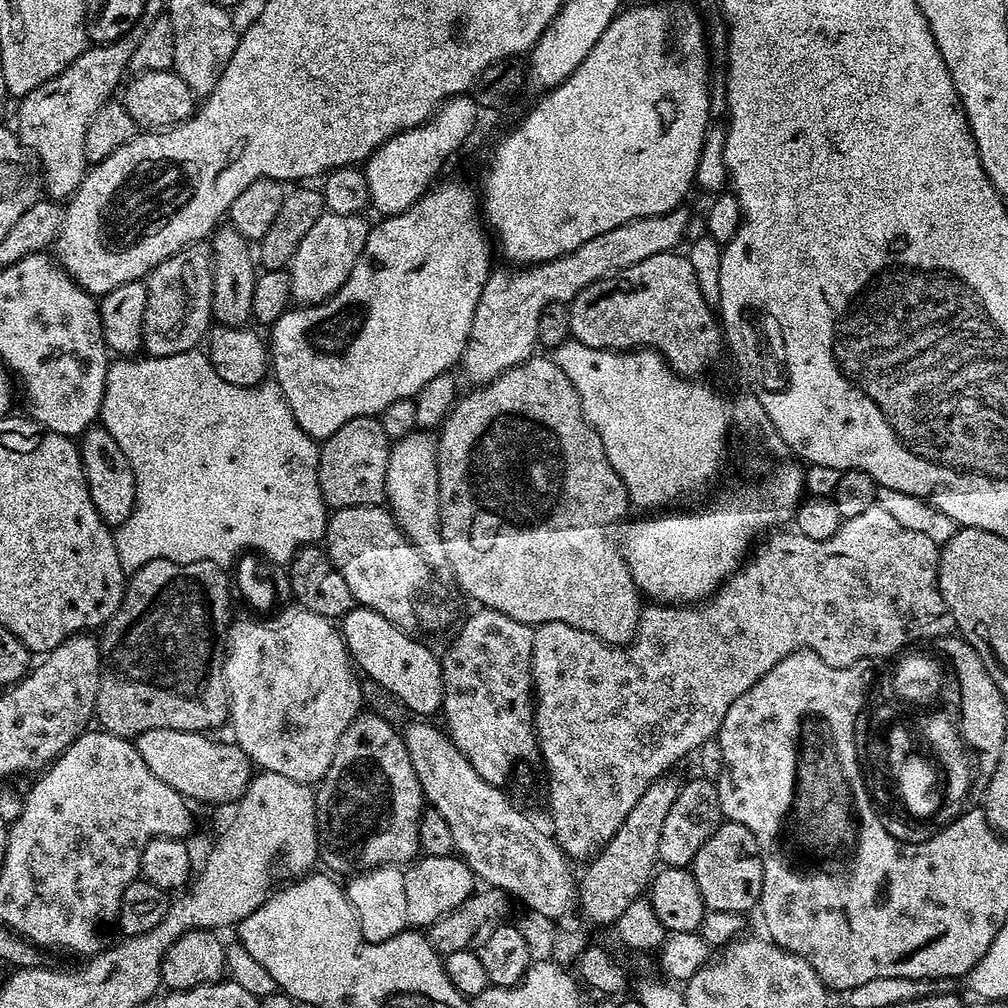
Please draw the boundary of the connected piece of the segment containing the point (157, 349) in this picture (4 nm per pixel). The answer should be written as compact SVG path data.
M208 242L187 244L166 258L146 277L146 314L142 322L143 351L150 356L169 356L193 351L209 335L212 318L212 245Z

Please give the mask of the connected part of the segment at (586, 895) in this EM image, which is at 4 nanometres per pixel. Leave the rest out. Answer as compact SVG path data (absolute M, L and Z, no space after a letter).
M672 774L658 777L646 794L634 802L634 810L626 814L626 822L622 822L610 842L587 865L589 868L585 870L584 877L579 877L578 896L590 923L615 925L616 920L622 918L626 906L647 893L660 859L658 838L662 838L662 825L666 823L670 806L674 806L674 798L678 798L680 786L681 781L675 780Z

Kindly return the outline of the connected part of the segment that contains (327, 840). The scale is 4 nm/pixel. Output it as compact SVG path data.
M367 712L346 726L346 734L342 734L338 742L330 770L326 770L324 779L315 789L320 860L332 874L359 874L388 865L404 866L415 861L422 852L419 824L426 811L426 801L401 729L396 729L386 717Z

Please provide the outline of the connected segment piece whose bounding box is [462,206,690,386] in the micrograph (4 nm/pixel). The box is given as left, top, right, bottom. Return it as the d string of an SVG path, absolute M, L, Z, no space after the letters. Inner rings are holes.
M681 206L666 214L634 218L630 222L614 226L614 230L606 230L606 234L592 236L590 242L582 242L578 246L578 250L567 252L564 256L547 260L541 264L520 266L512 270L516 272L493 271L482 290L482 298L478 298L478 306L474 310L474 322L470 326L470 334L462 357L462 369L464 368L465 374L473 380L471 383L476 386L489 384L507 368L518 366L533 356L538 348L538 317L542 314L542 310L546 310L548 304L571 302L583 288L590 286L596 280L602 280L606 276L621 272L623 268L643 262L645 258L650 258L654 254L679 249L680 240L685 239L684 231L690 215L689 209L686 209L687 207Z

